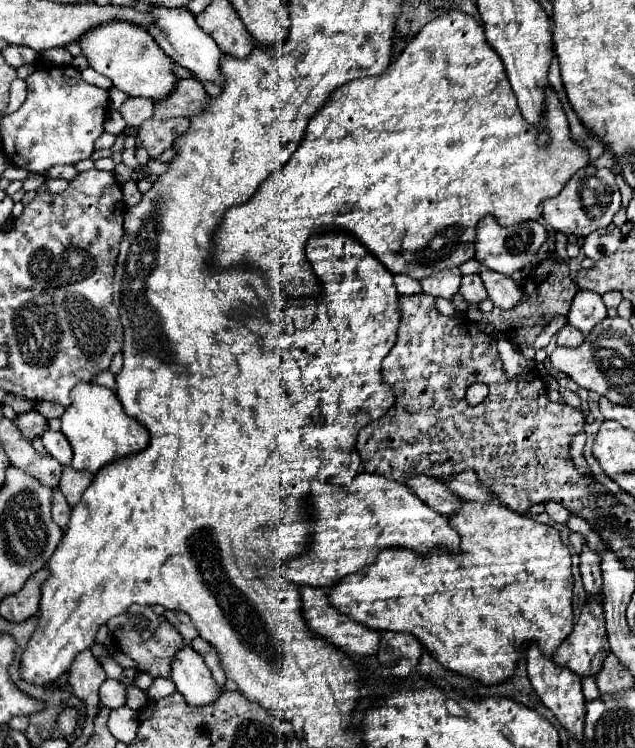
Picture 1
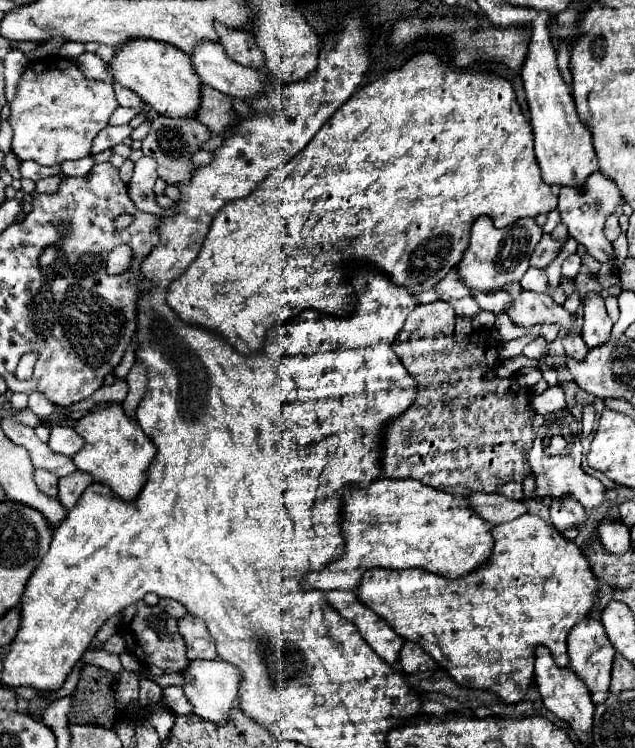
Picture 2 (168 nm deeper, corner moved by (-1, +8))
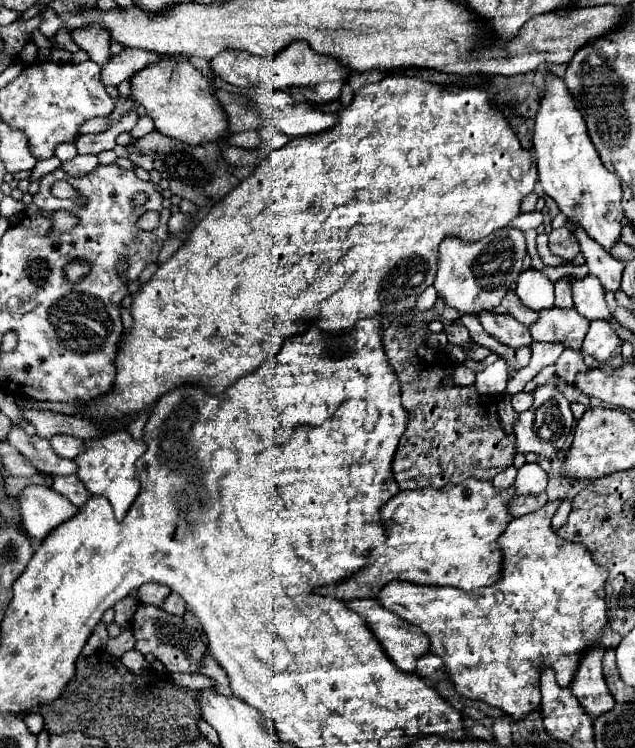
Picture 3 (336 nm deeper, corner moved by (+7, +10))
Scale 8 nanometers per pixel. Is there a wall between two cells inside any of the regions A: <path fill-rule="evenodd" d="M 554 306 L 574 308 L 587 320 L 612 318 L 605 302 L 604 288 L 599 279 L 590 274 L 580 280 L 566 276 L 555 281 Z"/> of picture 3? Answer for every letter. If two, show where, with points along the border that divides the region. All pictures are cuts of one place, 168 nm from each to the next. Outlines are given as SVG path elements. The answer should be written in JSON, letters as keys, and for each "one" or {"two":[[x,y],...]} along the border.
{"A":{"two":[[571,278],[570,292],[574,307]]}}

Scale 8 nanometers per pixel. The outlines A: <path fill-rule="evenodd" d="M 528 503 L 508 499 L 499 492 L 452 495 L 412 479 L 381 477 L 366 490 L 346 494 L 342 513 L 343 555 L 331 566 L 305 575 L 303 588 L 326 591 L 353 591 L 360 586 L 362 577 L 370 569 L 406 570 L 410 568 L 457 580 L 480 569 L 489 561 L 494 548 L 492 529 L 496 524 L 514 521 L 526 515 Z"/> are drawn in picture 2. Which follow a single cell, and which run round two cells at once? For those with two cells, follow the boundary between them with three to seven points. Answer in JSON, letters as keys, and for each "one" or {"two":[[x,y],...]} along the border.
{"A":{"two":[[468,494],[470,506],[480,516],[494,525]]}}

